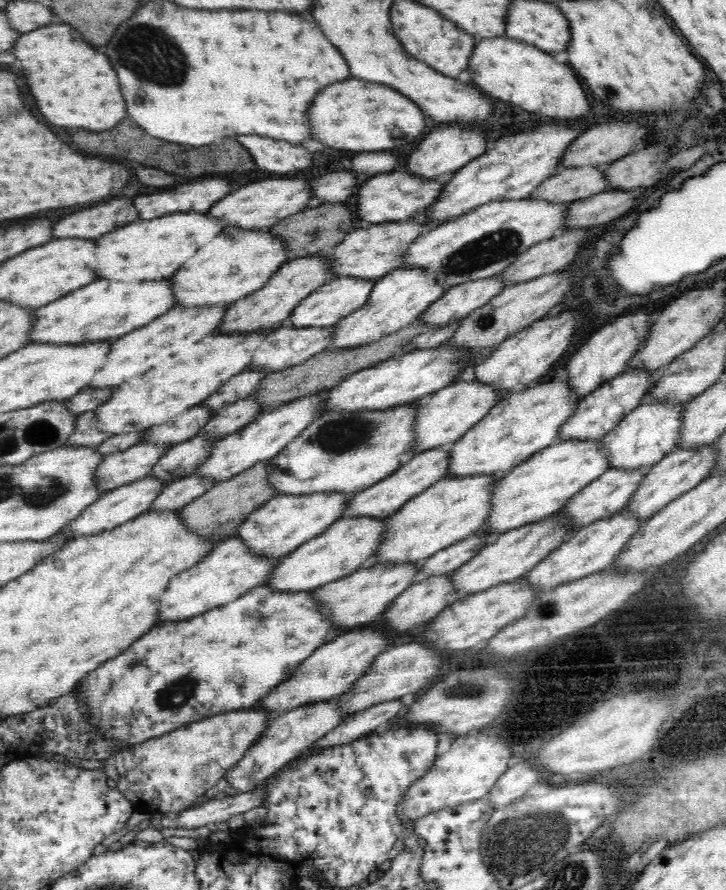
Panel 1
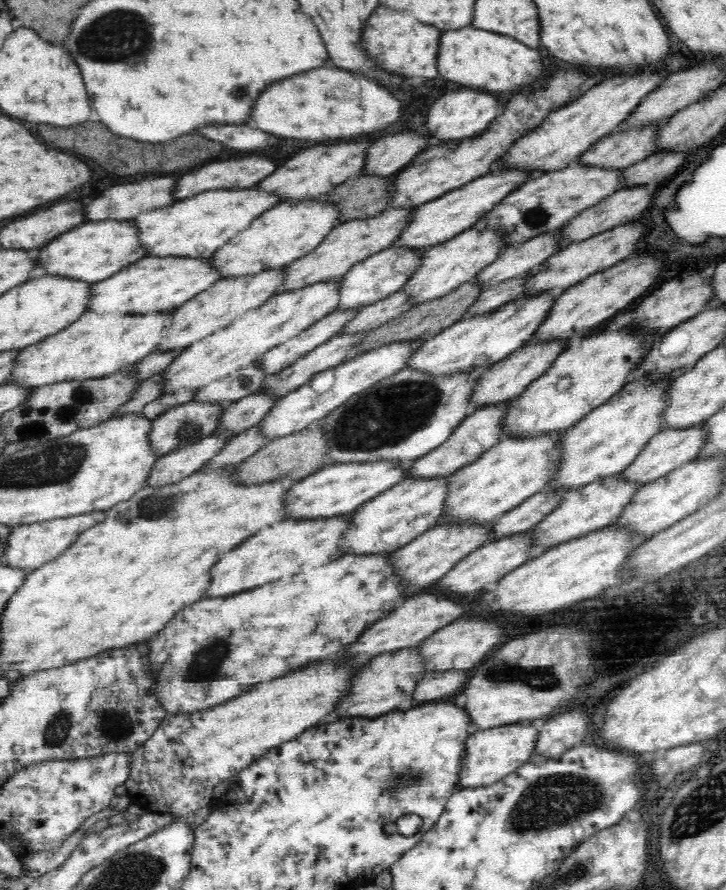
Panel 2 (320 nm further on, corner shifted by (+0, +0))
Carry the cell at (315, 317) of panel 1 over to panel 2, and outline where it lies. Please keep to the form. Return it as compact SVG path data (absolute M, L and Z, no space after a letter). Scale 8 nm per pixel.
M388 246L382 252L355 264L338 282L339 288L336 294L338 300L328 314L334 311L342 313L356 311L400 291L402 286L409 282L410 274L414 274L414 270L418 268L418 262L420 262L420 251Z

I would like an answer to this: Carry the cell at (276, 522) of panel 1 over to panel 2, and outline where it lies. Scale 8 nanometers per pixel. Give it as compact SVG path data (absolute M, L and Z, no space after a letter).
M386 462L366 464L326 464L316 473L291 486L282 496L284 518L292 521L319 521L329 518L348 517L369 499L376 498L403 478L407 465Z

